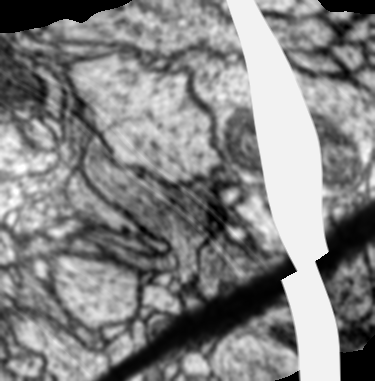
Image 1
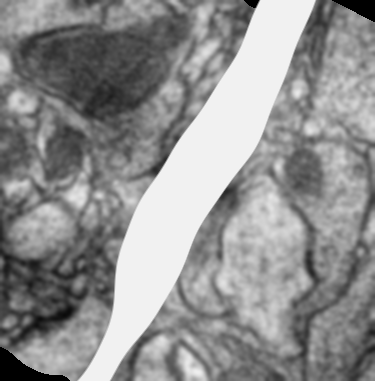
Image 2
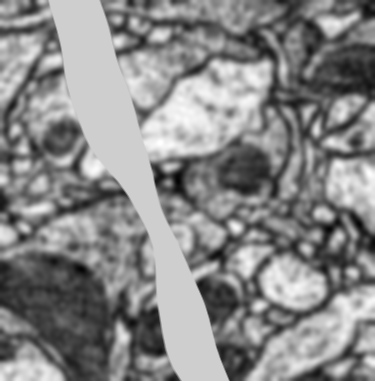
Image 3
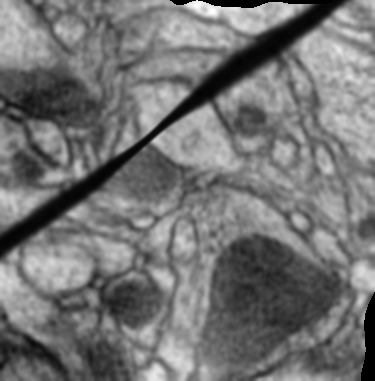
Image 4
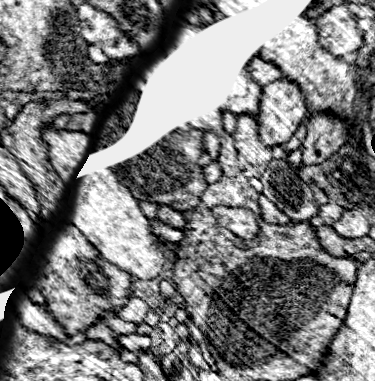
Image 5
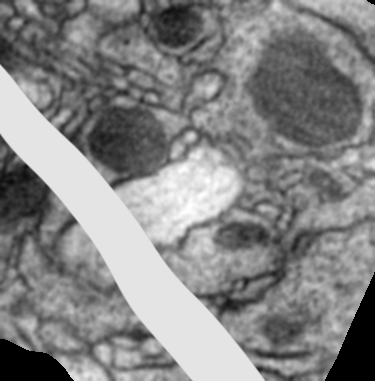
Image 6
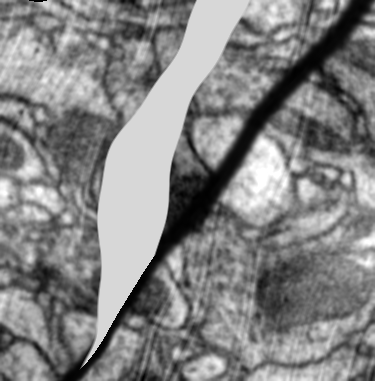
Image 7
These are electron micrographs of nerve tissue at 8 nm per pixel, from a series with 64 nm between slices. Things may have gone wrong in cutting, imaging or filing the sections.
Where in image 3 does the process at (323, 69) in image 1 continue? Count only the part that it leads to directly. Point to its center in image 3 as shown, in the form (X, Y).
(162, 33)

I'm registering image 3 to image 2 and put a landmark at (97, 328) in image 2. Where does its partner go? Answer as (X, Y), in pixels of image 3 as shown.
(354, 176)

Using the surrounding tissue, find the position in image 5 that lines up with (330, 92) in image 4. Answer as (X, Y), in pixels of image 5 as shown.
(44, 351)

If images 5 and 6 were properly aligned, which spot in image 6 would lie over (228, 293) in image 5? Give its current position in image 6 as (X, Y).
(278, 114)

